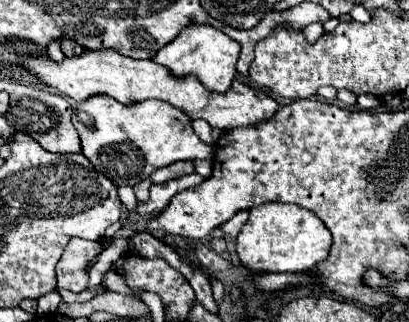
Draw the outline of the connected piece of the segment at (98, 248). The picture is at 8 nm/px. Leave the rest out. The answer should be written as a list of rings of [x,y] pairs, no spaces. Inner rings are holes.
[[[71,239],[71,243],[65,247],[55,273],[57,273],[57,289],[69,289],[73,293],[81,293],[87,289],[89,275],[87,265],[101,255],[103,245],[99,241],[87,241],[87,239]]]

